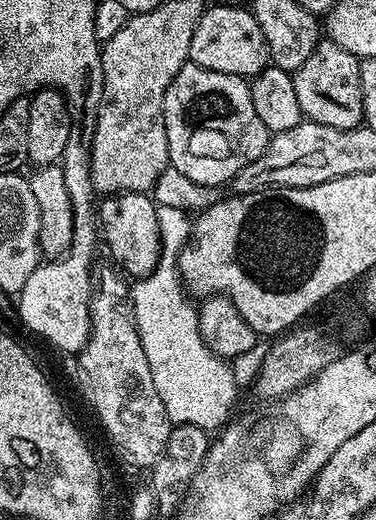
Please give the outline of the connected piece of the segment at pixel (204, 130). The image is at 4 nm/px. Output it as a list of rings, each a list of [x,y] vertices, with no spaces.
[[[186,63],[177,70],[177,78],[169,82],[169,90],[165,90],[165,134],[169,138],[169,164],[176,168],[187,180],[195,184],[226,185],[241,170],[241,166],[249,166],[261,154],[265,154],[265,146],[271,141],[272,133],[267,131],[265,122],[257,114],[253,106],[253,94],[250,83],[237,74],[221,74],[217,70],[205,70],[205,66]]]

